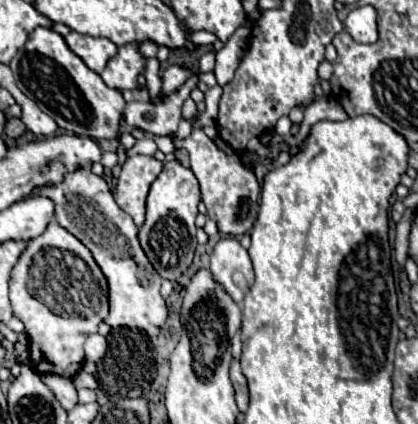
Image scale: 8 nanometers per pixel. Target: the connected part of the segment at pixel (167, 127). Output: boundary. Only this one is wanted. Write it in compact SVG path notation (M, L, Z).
M198 74L186 80L176 92L172 92L162 104L142 104L142 102L130 102L124 110L124 120L130 126L136 126L144 132L156 134L156 136L168 136L178 130L182 104L186 98L190 98L190 92L198 88Z

